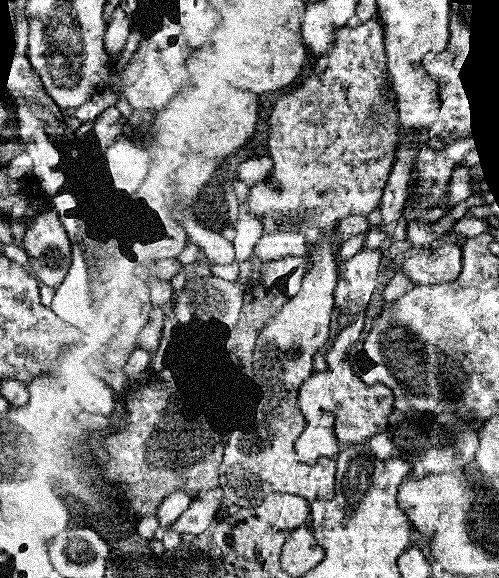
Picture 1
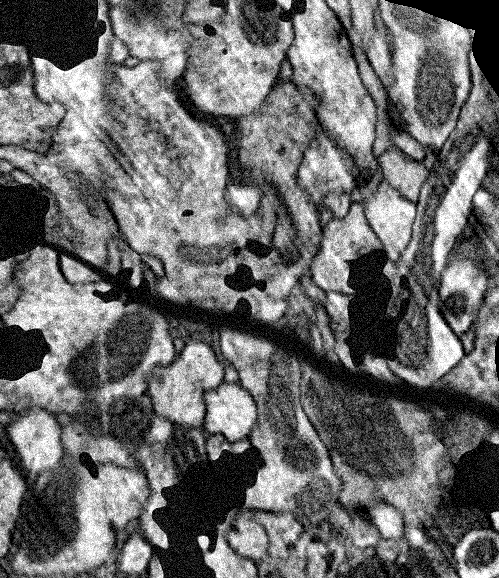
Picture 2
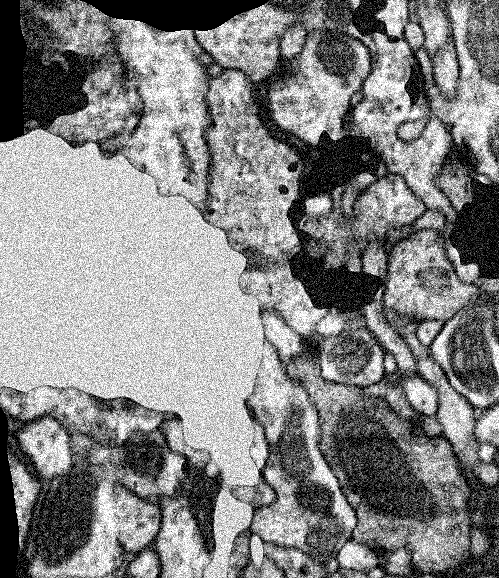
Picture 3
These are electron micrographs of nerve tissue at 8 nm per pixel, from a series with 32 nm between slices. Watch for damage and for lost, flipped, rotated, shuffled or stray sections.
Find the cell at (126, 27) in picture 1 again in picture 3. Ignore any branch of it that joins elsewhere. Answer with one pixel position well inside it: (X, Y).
(445, 65)

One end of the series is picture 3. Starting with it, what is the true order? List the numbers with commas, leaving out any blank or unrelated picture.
3, 2, 1

